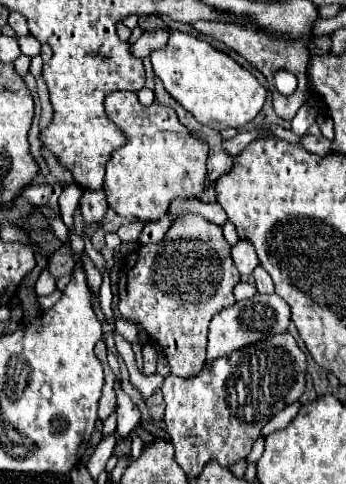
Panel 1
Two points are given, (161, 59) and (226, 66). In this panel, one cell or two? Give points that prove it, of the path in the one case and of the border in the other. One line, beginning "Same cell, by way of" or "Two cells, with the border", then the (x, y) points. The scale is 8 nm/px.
Same cell, by way of (208, 71)

